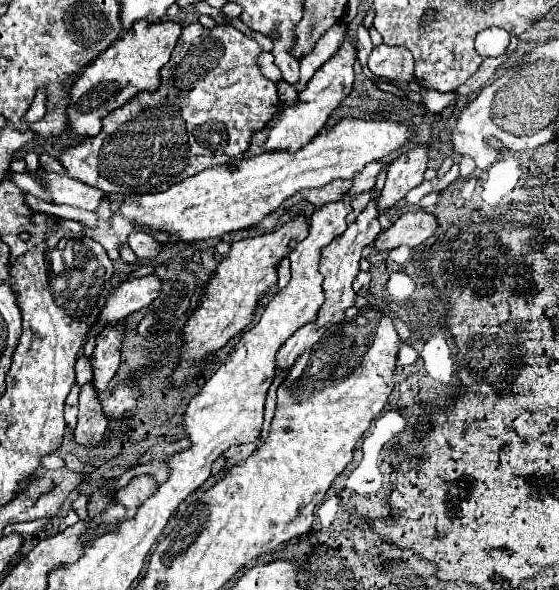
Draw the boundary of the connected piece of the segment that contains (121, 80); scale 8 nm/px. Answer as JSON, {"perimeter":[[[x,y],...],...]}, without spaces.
{"perimeter":[[[135,22],[131,34],[123,34],[73,84],[71,104],[67,106],[69,128],[79,136],[99,134],[101,120],[107,114],[131,102],[139,92],[153,92],[159,86],[159,70],[169,62],[181,30],[179,22]]]}

